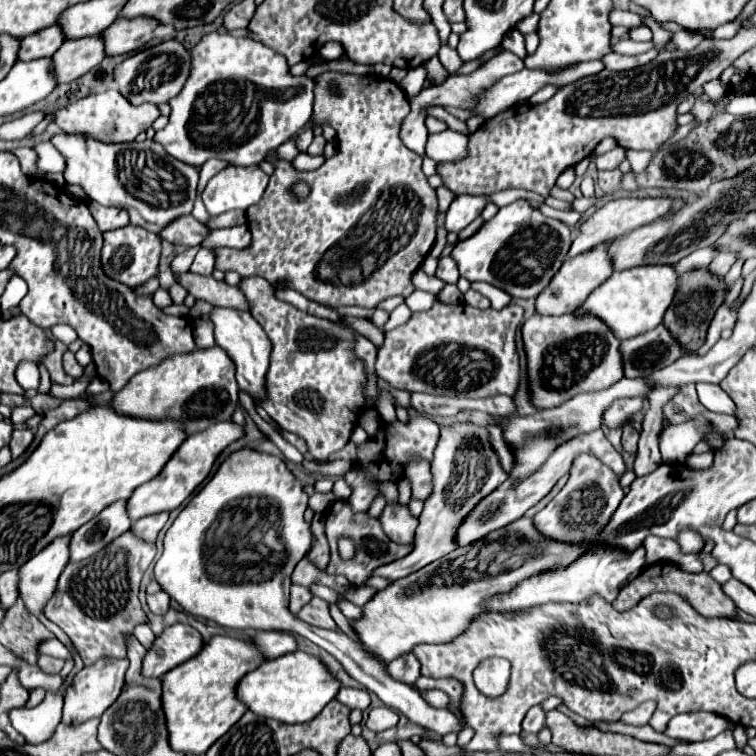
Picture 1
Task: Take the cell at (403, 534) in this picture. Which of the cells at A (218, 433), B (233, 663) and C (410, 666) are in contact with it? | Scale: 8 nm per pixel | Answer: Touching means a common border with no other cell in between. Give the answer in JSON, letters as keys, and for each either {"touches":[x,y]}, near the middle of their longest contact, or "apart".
{"A":"apart","B":"apart","C":"apart"}

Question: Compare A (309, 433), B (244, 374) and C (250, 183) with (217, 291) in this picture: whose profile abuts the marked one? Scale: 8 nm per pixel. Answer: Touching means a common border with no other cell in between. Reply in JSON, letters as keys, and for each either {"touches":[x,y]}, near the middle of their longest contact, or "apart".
{"A":{"touches":[245,296]},"B":{"touches":[232,307]},"C":"apart"}

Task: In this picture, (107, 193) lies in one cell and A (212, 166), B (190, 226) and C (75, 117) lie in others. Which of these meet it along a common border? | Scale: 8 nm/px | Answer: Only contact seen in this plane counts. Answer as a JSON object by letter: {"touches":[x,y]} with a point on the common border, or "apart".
{"A":{"touches":[197,181]},"B":{"touches":[172,221]},"C":{"touches":[98,139]}}

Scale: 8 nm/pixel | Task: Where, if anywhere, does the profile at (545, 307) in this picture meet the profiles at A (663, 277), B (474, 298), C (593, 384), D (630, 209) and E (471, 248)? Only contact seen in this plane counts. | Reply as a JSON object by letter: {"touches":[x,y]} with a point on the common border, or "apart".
{"A":{"touches":[594,289]},"B":"apart","C":{"touches":[554,315]},"D":{"touches":[591,248]},"E":{"touches":[552,277]}}

